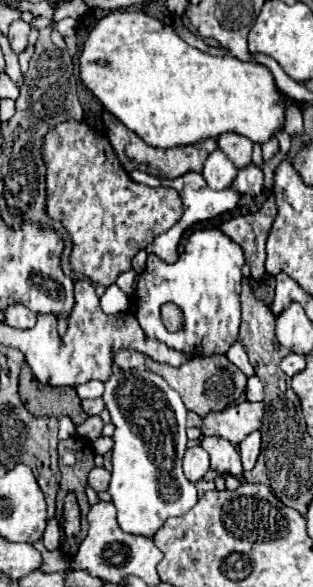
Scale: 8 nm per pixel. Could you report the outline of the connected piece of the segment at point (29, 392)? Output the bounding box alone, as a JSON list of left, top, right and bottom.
[20,364,88,424]

